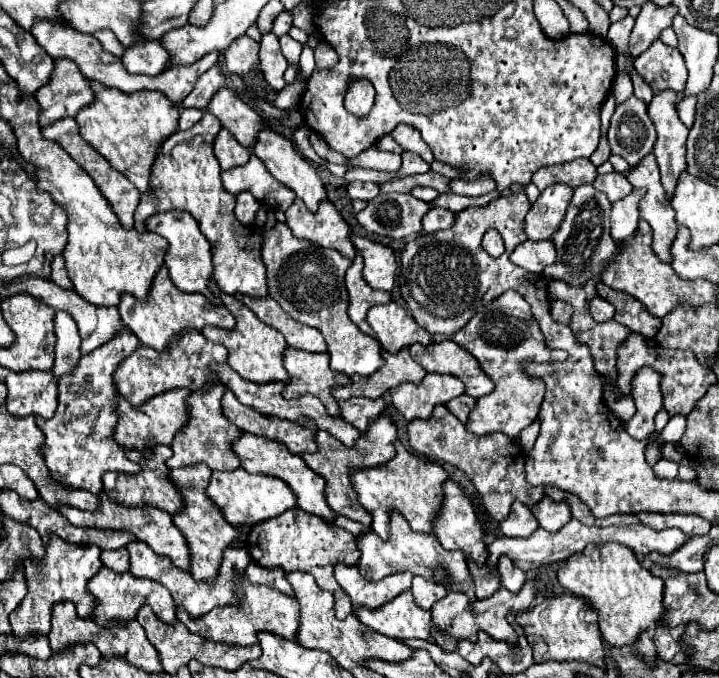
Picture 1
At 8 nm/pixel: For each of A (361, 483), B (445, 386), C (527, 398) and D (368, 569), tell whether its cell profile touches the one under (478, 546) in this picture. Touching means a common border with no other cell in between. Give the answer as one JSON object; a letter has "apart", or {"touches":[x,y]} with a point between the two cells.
{"A":{"touches":[440,505]},"B":"apart","C":"apart","D":{"touches":[449,549]}}

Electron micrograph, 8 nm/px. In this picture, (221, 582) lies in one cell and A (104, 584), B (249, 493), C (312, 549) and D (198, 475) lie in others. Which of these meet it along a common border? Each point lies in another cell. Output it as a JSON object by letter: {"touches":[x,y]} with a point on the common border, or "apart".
{"A":{"touches":[159,583]},"B":"apart","C":{"touches":[248,553]},"D":{"touches":[217,569]}}

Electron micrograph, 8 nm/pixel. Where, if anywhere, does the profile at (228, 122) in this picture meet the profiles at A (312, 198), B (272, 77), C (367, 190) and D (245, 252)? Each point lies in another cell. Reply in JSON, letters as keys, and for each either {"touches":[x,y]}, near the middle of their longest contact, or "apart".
{"A":{"touches":[255,136]},"B":"apart","C":"apart","D":{"touches":[215,117]}}

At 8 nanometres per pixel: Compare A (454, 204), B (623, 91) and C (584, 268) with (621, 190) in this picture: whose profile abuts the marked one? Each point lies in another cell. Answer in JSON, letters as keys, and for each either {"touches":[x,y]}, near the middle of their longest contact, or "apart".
{"A":"apart","B":"apart","C":{"touches":[602,192]}}

